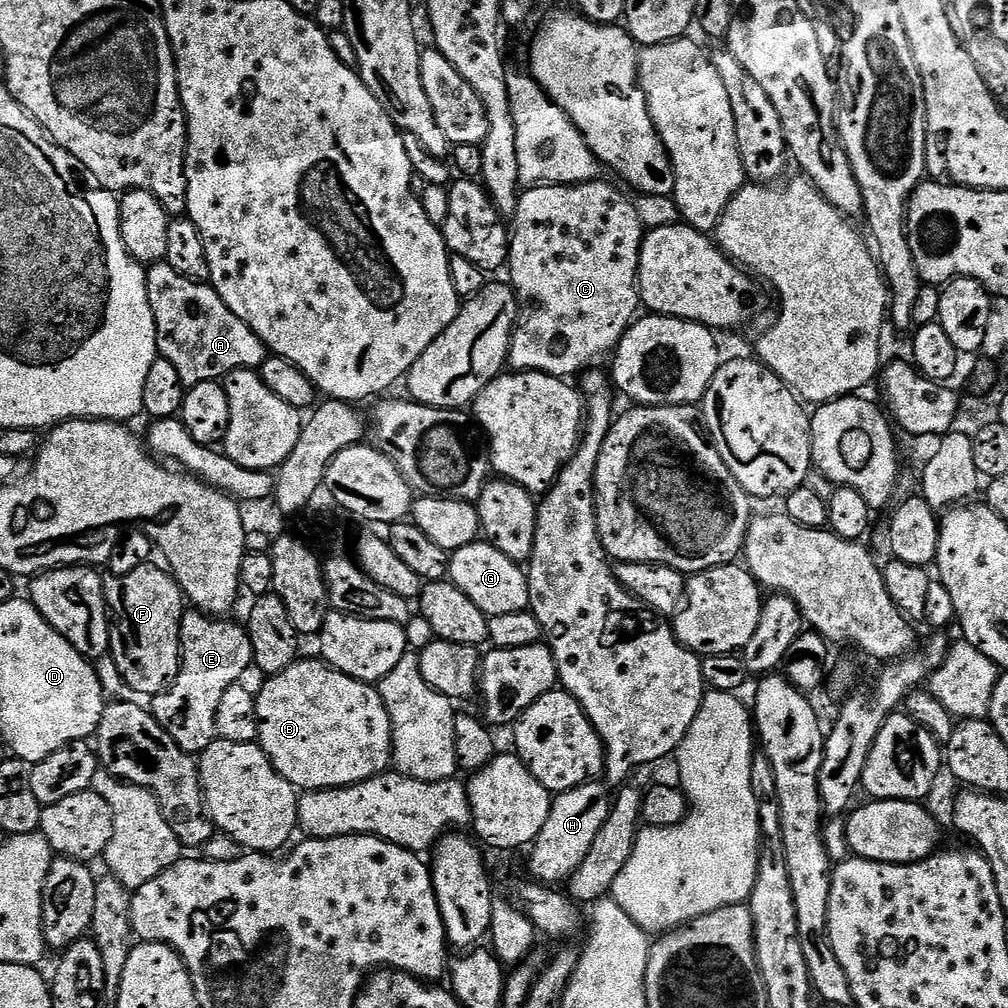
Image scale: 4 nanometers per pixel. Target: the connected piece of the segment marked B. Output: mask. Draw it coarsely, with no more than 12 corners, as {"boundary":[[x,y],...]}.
{"boundary":[[297,659],[255,693],[258,743],[297,790],[389,771],[377,689]]}

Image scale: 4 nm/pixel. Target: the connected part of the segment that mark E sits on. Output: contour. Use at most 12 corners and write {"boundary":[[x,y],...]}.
{"boundary":[[185,611],[180,669],[150,711],[182,751],[217,739],[218,702],[251,669],[247,631]]}

